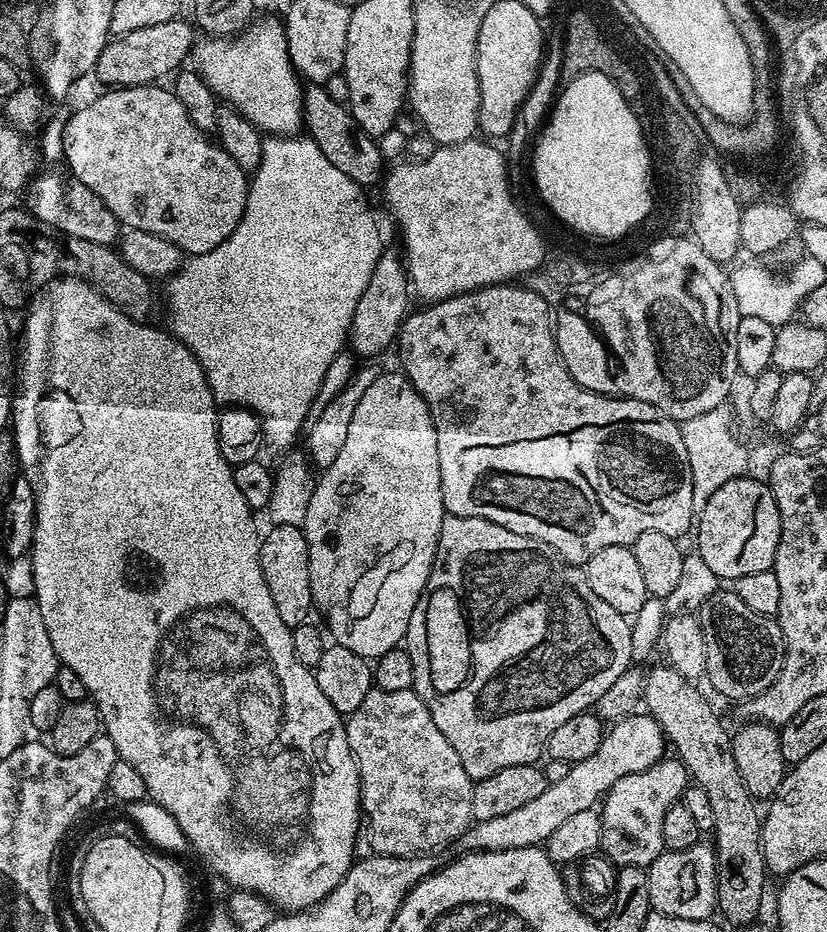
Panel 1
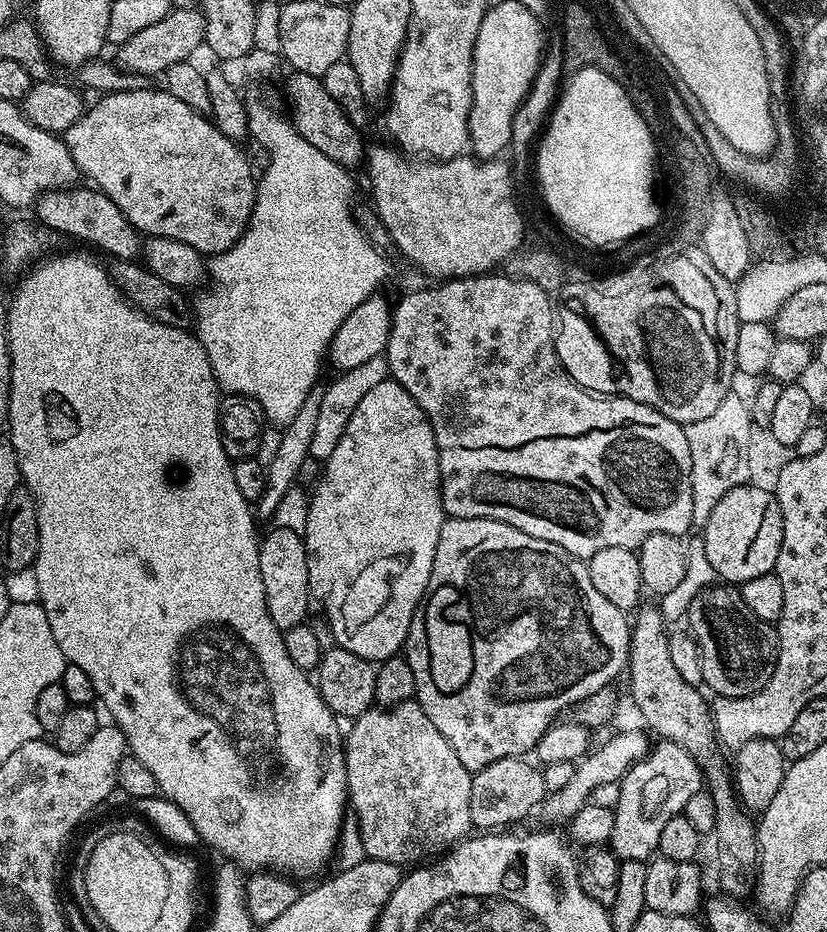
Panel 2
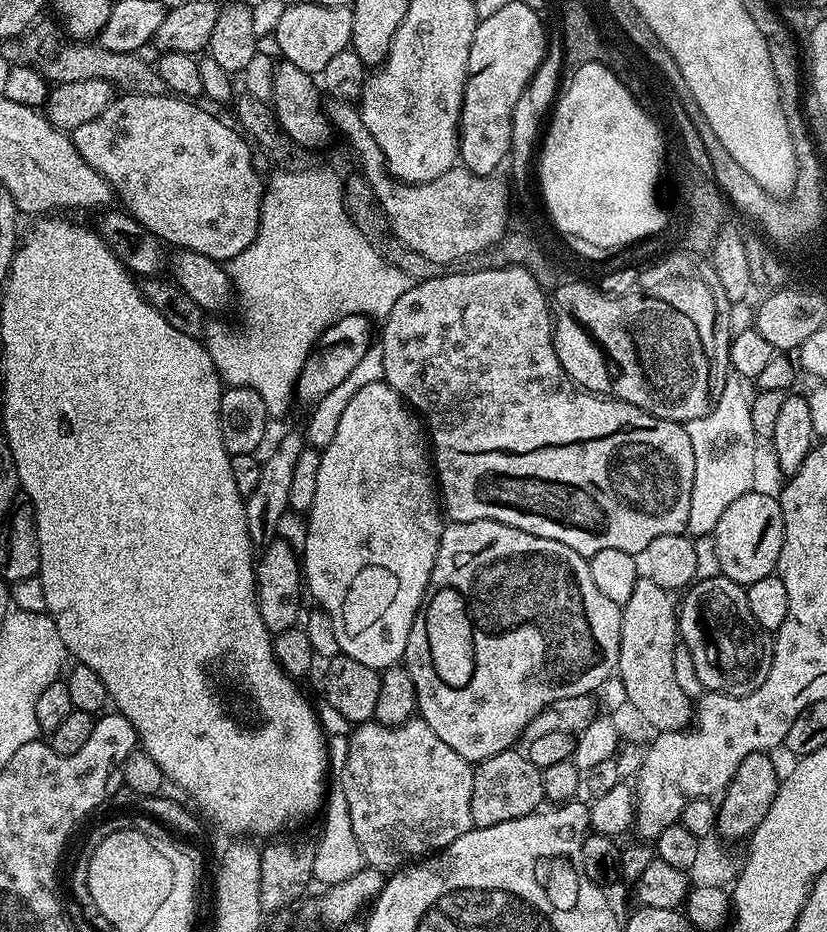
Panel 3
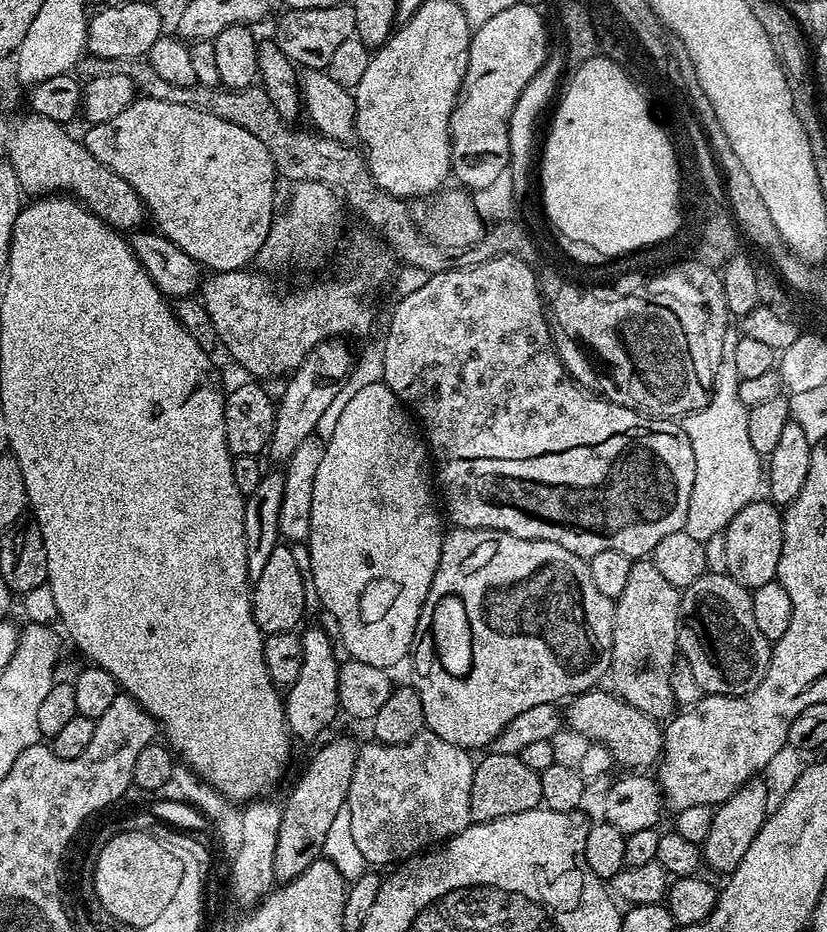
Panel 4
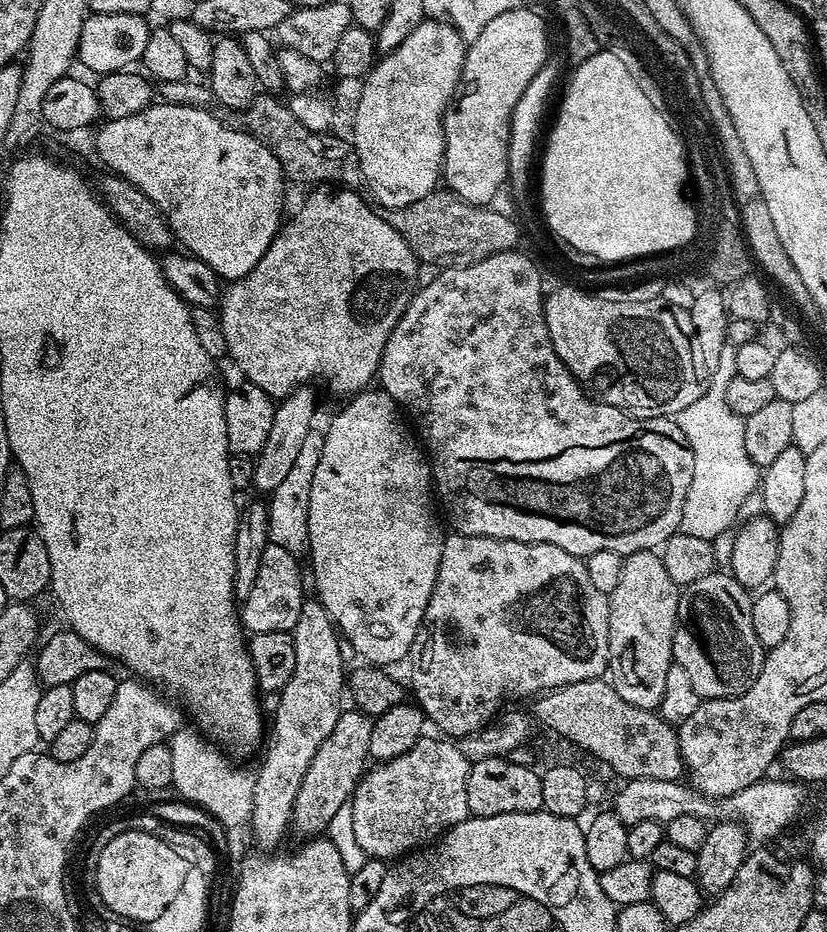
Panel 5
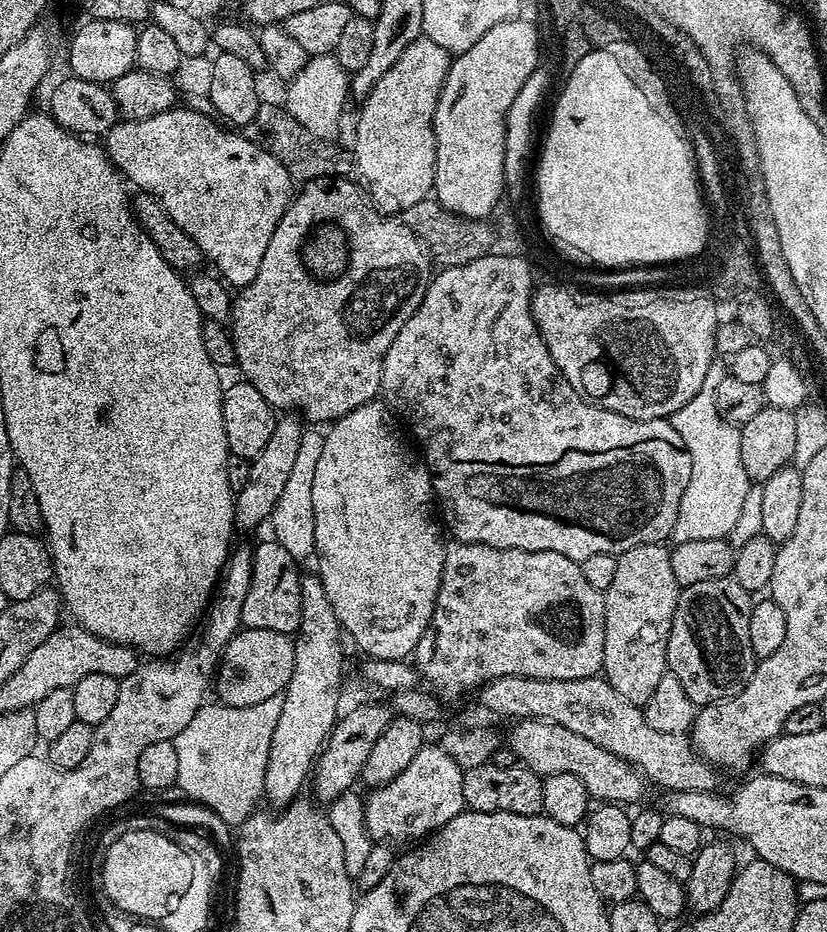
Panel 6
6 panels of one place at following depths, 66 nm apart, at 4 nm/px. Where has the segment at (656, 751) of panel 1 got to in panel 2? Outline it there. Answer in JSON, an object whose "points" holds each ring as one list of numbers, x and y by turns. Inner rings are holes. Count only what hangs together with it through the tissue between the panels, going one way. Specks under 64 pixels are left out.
{"points":[[620,732,617,736,612,736,600,749,597,747,591,751,583,760,576,764,576,773,571,782,562,786,562,790,549,792,544,798,542,805,542,813,544,812,545,825,558,826,556,824,571,821,574,813,579,808,589,803,591,794,595,788,600,788,603,784,615,785,617,782,623,780,625,774,631,770,636,761,641,760,642,757,647,756,650,751,650,743,640,732]]}

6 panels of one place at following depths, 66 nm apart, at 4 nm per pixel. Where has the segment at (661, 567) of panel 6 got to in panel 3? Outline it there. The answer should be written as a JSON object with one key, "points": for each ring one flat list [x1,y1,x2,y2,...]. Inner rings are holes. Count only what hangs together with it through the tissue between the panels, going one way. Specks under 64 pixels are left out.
{"points":[[647,578,637,579,634,594,630,594,630,602,623,604,620,614,620,653,616,672,624,687,623,699,632,703,646,722,659,730,684,730,694,720,693,697,686,695,674,678,674,650,678,646,678,604,675,599,672,601,672,596,673,593,658,586,658,582]]}

